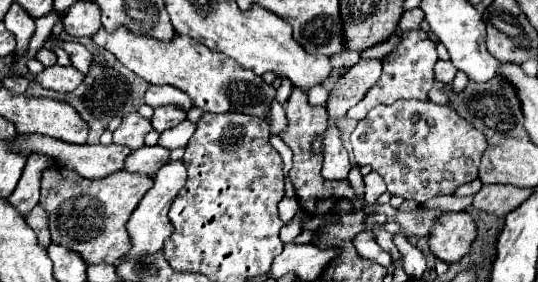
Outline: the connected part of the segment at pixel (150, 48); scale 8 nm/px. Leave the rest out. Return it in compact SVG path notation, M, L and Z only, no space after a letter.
M122 25L116 31L106 31L100 27L98 33L92 35L92 41L98 47L114 53L122 65L132 69L150 85L172 85L184 93L190 93L194 105L210 113L238 111L254 117L266 117L266 109L270 109L270 103L276 97L276 89L266 85L254 71L240 67L224 53L210 51L186 35L176 35L170 41L158 41L156 37L144 33L132 33Z

